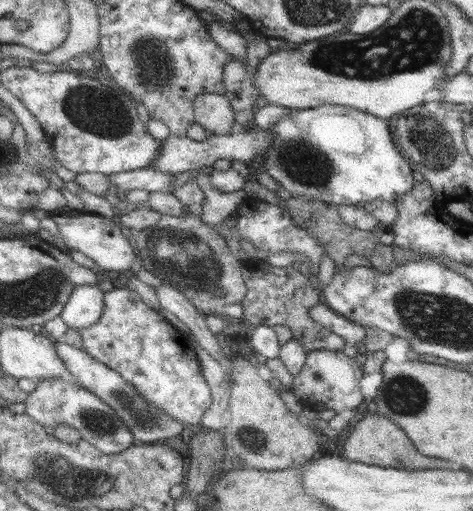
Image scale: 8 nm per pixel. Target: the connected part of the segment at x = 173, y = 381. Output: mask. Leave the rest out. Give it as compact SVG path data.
M125 285L118 286L116 290L114 290L114 286L112 288L107 286L106 293L107 305L103 317L96 325L80 330L84 348L94 358L122 374L132 385L136 385L138 391L151 404L163 408L170 413L170 416L175 416L186 426L190 426L190 424L202 425L206 412L214 404L214 390L210 388L210 383L206 380L202 361L191 343L189 333L176 328L161 311L148 306L140 293Z

